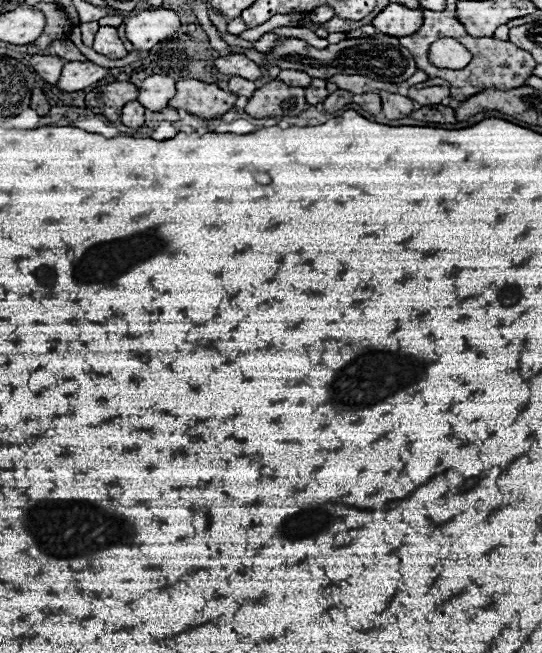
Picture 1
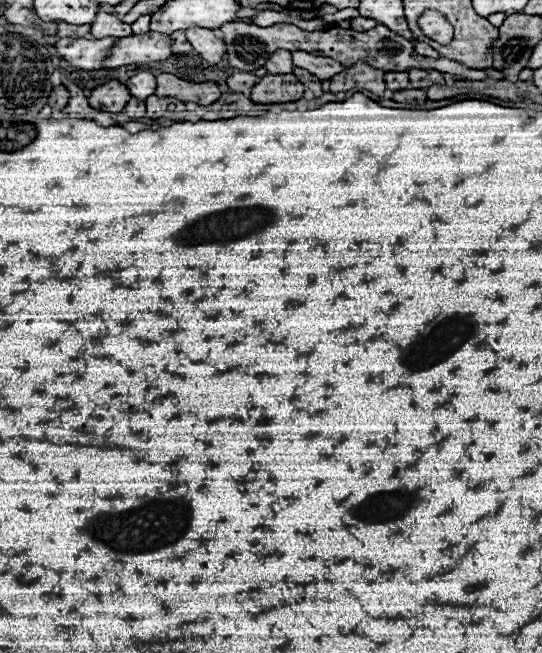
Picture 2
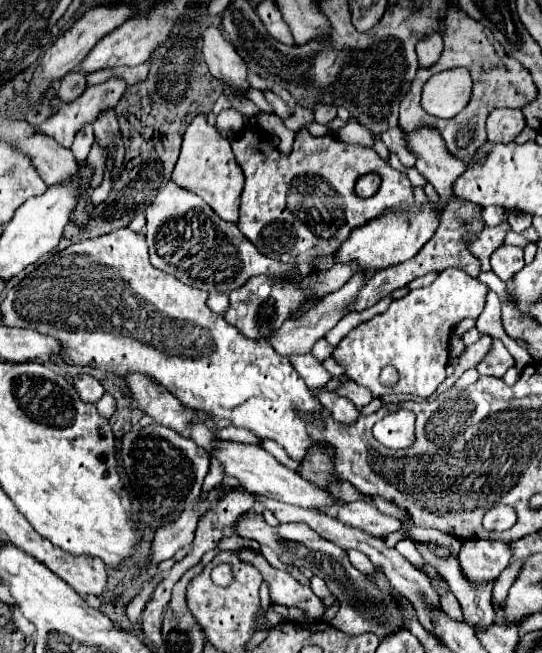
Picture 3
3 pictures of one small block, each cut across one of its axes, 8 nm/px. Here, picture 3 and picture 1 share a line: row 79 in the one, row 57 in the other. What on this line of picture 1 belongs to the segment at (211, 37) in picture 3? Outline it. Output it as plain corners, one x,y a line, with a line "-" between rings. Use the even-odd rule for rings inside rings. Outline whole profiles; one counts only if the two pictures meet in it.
228,54
214,60
214,66
228,76
244,76
246,80
258,80
262,76
262,70
258,64
248,60
244,54

